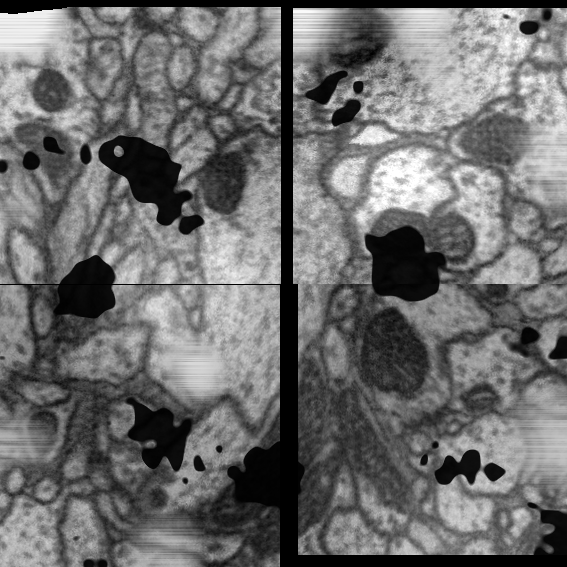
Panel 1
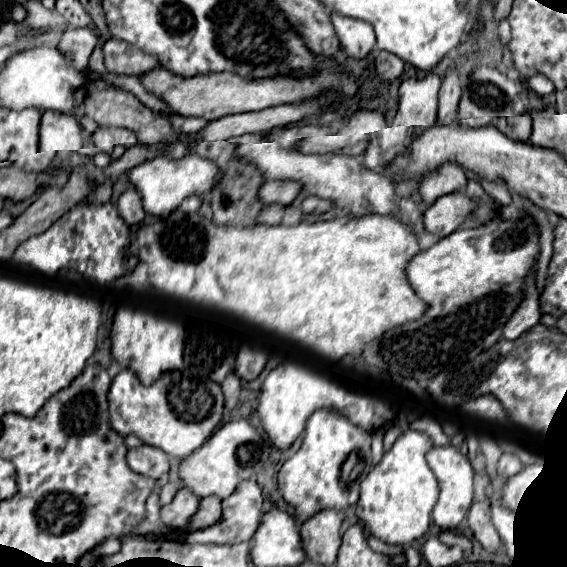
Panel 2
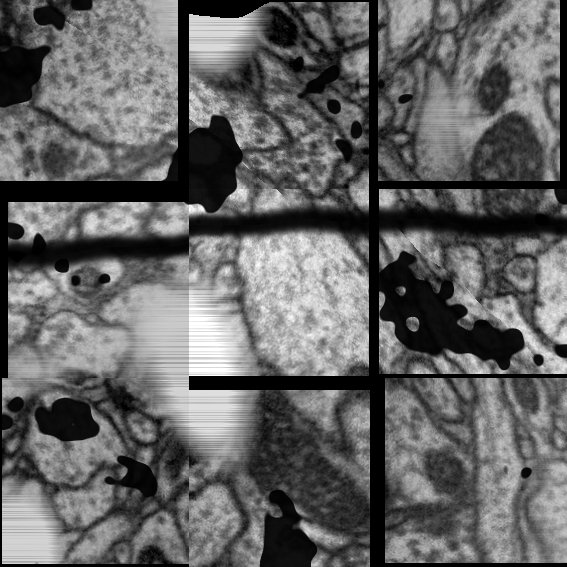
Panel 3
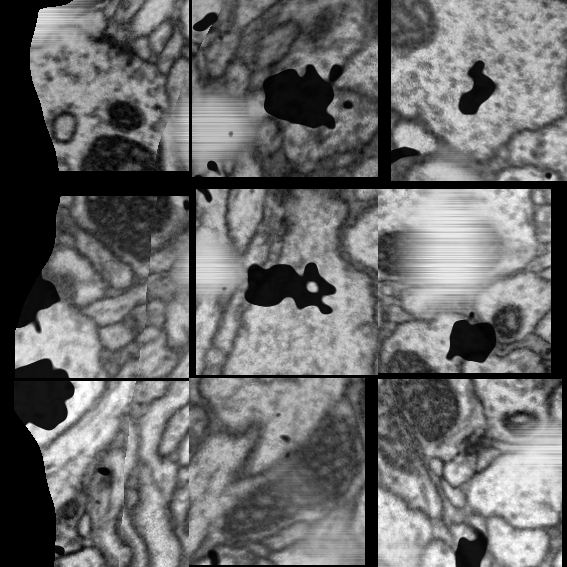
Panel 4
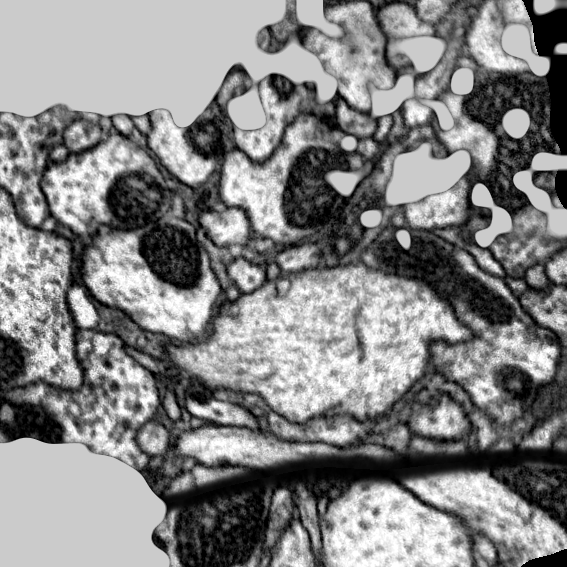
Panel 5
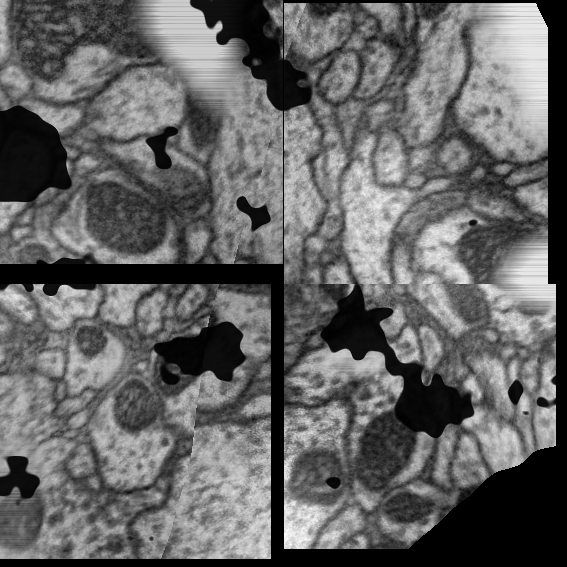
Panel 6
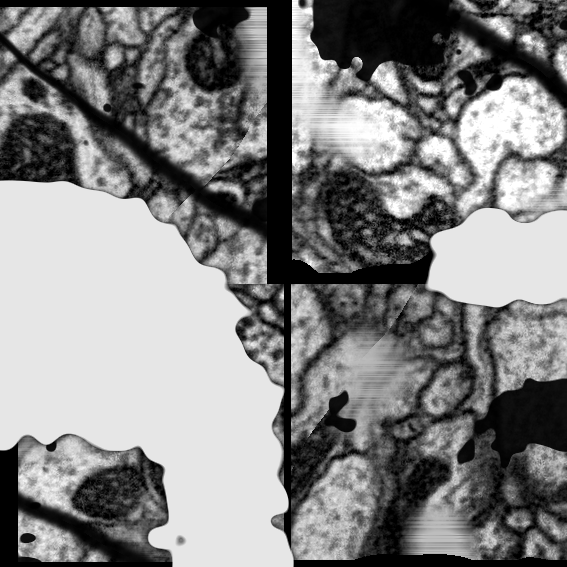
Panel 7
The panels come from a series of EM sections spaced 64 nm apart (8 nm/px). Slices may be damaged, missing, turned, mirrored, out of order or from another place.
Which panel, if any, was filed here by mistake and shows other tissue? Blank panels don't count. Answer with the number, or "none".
none

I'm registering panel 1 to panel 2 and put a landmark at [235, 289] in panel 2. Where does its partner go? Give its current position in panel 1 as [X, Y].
[248, 246]

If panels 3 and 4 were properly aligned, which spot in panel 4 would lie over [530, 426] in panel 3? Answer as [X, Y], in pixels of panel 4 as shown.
[108, 509]

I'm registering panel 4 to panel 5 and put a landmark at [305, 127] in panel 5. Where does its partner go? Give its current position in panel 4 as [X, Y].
[475, 423]

